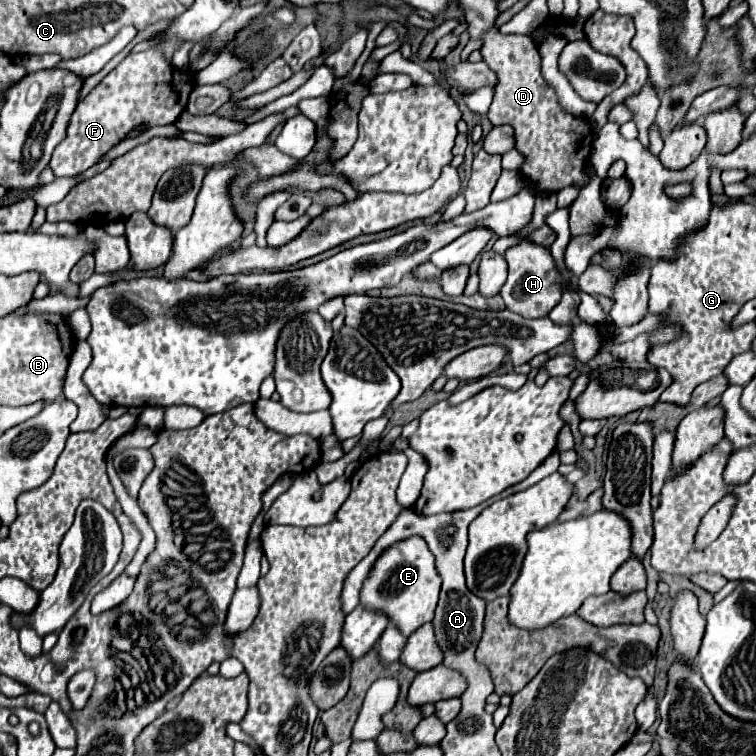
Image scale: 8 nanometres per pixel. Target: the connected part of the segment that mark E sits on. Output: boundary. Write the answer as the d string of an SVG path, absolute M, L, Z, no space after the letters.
M411 536L409 540L403 540L379 556L361 590L361 604L365 608L383 610L391 624L397 624L405 636L411 636L413 630L433 620L439 592L441 576L435 568L435 556L429 552L427 544L419 540L419 536Z

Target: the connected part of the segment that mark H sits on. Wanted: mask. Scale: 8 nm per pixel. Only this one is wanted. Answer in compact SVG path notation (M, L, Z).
M525 242L517 248L509 248L509 252L505 252L505 260L509 264L509 278L501 288L505 306L523 318L545 318L561 300L561 274L557 272L551 252L537 244Z

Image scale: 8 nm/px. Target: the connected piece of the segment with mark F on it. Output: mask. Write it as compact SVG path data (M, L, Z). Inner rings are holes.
M159 50L131 52L113 72L109 72L75 108L67 138L55 148L51 170L57 178L77 176L97 164L111 148L123 142L133 130L173 124L187 108L189 94L195 88L185 70L173 68Z

